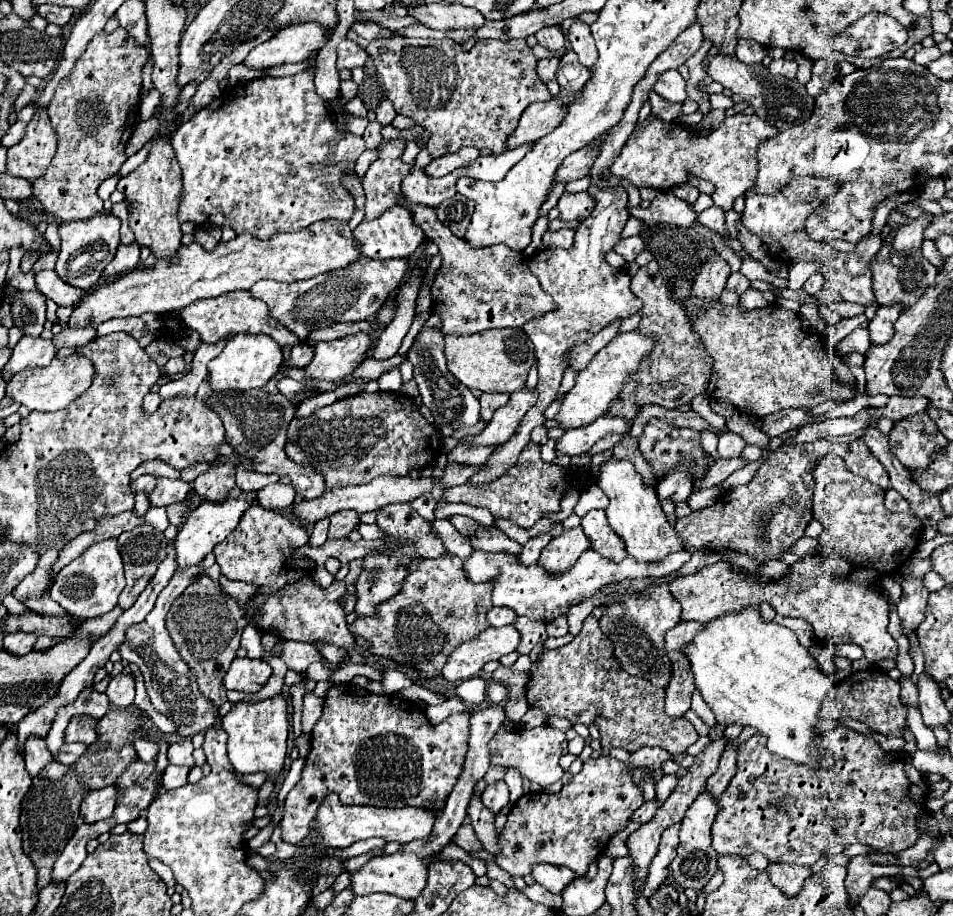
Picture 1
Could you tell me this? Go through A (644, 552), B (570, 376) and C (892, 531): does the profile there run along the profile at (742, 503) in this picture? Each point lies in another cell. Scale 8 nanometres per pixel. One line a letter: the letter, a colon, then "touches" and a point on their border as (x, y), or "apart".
A: touches (680, 536)
B: apart
C: touches (813, 482)

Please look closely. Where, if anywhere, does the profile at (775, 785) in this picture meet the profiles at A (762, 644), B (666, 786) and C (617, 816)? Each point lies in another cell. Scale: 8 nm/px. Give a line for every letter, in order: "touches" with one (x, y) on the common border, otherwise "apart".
A: touches (801, 762)
B: apart
C: apart

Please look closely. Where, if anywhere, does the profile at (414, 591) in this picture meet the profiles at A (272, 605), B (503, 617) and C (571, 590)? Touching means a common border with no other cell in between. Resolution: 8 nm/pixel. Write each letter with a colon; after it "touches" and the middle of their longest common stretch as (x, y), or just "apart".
A: touches (350, 631)
B: touches (486, 615)
C: touches (478, 583)

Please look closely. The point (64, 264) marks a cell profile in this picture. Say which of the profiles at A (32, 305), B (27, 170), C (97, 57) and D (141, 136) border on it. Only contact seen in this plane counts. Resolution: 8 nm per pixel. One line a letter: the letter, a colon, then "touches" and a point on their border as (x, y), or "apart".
A: apart
B: apart
C: touches (81, 219)
D: apart

